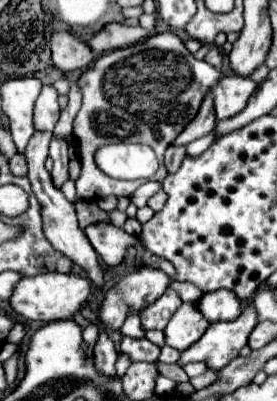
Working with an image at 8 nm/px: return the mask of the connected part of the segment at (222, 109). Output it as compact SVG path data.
M223 75L211 87L211 95L213 95L215 111L217 111L217 121L221 121L225 117L233 117L241 109L245 109L245 101L251 97L253 89L257 89L257 85L247 77Z

